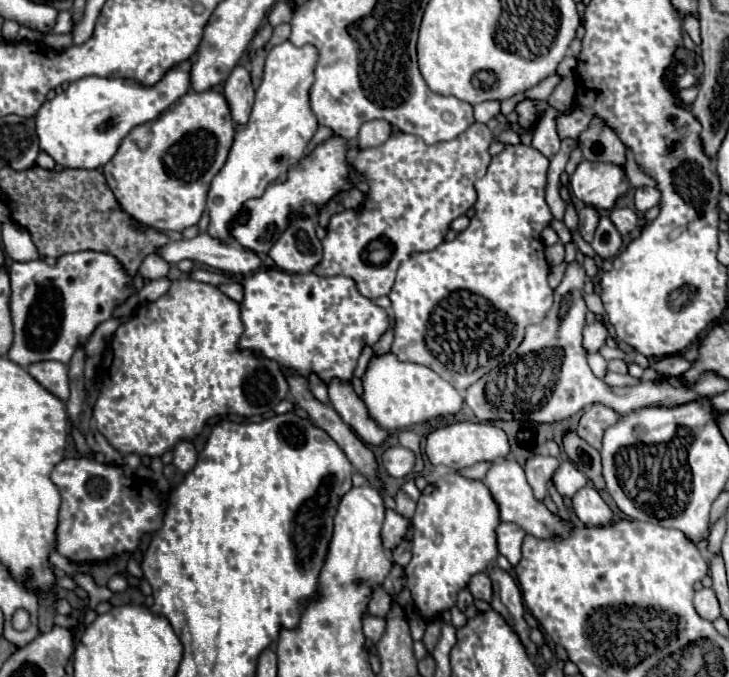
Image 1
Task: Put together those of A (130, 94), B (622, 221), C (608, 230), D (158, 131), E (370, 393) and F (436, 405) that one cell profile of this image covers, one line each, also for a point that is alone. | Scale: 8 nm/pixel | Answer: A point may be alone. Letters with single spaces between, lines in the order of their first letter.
A
B
C
D
E F

